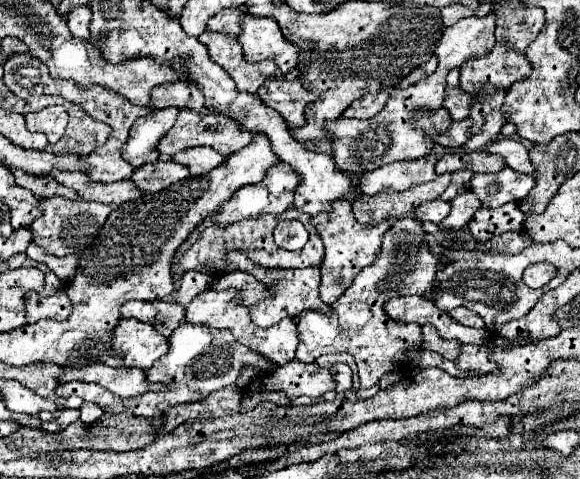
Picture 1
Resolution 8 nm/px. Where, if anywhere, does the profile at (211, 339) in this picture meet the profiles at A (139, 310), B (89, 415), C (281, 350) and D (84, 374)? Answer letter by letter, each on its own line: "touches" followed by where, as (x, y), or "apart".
A: apart
B: touches (96, 404)
C: touches (234, 339)
D: touches (117, 394)

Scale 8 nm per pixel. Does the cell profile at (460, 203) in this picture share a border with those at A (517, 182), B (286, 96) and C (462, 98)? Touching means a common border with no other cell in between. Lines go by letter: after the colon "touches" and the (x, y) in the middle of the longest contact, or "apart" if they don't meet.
A: touches (476, 195)
B: apart
C: apart

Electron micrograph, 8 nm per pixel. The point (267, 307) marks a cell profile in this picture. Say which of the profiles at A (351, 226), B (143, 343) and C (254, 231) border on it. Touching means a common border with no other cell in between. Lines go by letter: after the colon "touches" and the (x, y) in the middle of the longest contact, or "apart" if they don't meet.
A: touches (318, 289)
B: apart
C: touches (262, 264)

